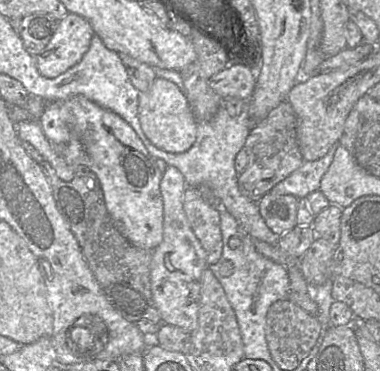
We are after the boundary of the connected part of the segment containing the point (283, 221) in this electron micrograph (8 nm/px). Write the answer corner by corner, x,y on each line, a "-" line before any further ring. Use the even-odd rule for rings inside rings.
266,193
258,202
259,213
268,228
277,236
297,225
298,198
293,195

